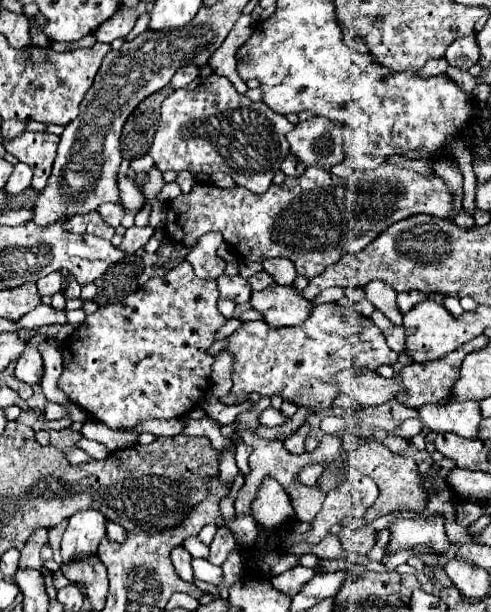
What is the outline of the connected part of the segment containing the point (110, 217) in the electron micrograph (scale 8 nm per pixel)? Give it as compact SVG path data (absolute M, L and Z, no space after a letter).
M103 203L103 207L99 207L99 213L111 227L117 227L125 215L125 207L121 203Z

